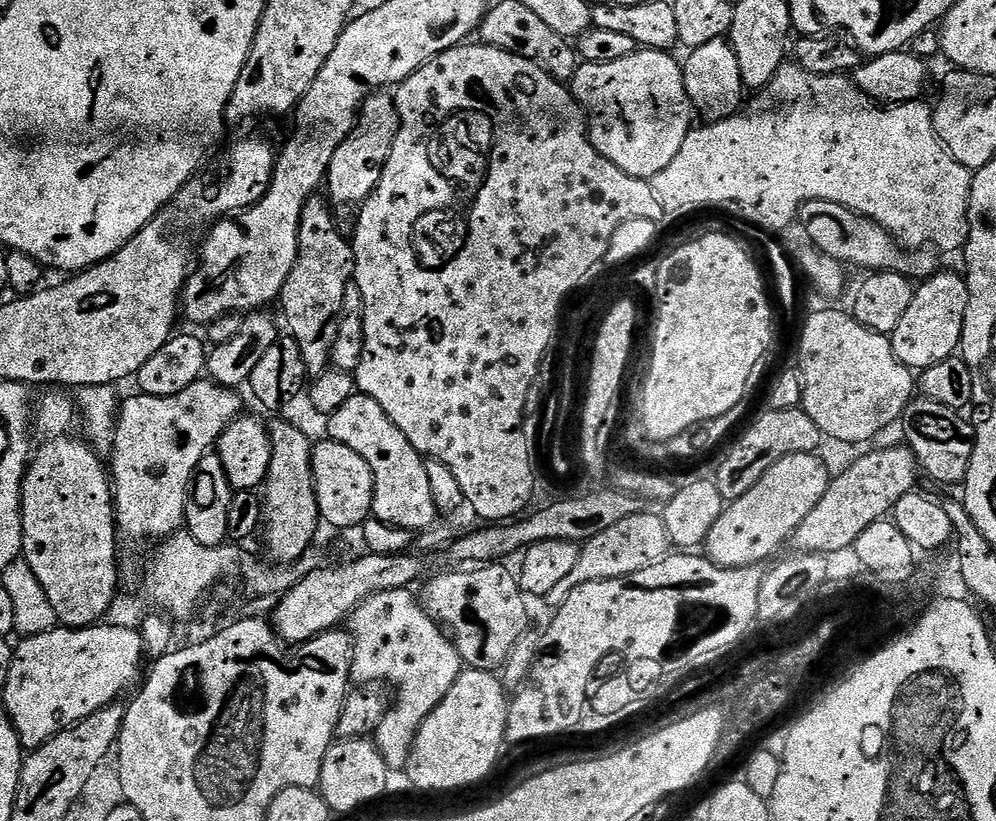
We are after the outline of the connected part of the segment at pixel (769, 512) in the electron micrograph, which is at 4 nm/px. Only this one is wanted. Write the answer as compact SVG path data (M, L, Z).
M790 454L766 474L742 498L731 501L724 513L714 522L706 541L706 555L709 560L723 568L750 568L763 565L763 560L771 561L776 551L791 541L797 526L818 506L822 494L826 494L830 471L820 461L819 455Z

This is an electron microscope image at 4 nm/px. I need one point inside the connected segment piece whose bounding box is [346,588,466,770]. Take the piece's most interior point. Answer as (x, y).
(395, 639)

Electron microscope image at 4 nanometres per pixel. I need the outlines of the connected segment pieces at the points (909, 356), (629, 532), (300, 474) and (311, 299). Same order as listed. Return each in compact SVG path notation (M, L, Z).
M937 271L936 275L927 277L924 284L915 289L912 301L902 314L902 322L890 333L892 349L908 368L923 370L957 355L962 338L962 322L966 322L966 310L970 302L968 282L963 275L956 272Z
M651 510L634 514L617 522L615 526L602 530L602 534L594 534L594 538L583 541L574 570L570 570L570 575L563 582L558 582L554 590L550 590L546 604L552 610L560 608L562 602L566 602L568 595L578 586L586 586L586 582L626 578L638 570L646 570L646 566L654 566L658 561L666 559L673 548L663 515L656 513L655 516Z
M280 420L271 425L272 433L272 458L268 478L262 488L262 499L264 501L264 519L266 532L268 528L268 552L276 562L299 562L304 555L313 547L312 539L316 531L322 528L320 519L320 499L316 497L316 477L312 470L313 441L308 441L308 436L300 428Z
M313 194L306 202L298 230L298 258L278 301L288 319L287 331L298 342L302 362L312 378L329 371L332 364L332 347L338 327L336 319L344 311L346 286L353 283L356 271L349 237L340 233L332 211L333 205L323 195Z

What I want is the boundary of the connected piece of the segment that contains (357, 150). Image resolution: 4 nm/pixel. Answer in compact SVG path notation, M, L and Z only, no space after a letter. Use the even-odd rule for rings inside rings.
M391 91L373 92L364 99L356 117L356 125L353 126L346 142L342 142L338 150L334 150L334 158L328 167L326 196L333 205L359 206L367 200L382 178L382 170L390 158L390 150L394 146L394 138L398 138L399 130L400 115L395 95Z

